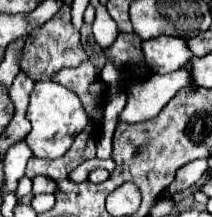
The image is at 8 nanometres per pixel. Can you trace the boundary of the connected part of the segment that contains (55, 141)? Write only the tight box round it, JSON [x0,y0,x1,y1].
[25,81,89,159]

